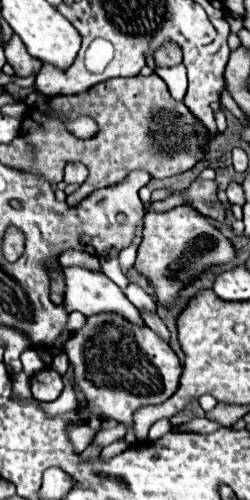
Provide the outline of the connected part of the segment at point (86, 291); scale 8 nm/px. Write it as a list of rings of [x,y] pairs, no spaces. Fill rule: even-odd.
[[[70,266],[70,268],[64,268],[64,274],[66,274],[66,294],[64,294],[64,304],[66,304],[66,310],[68,312],[82,312],[86,316],[92,316],[92,314],[102,314],[102,312],[114,312],[114,314],[120,314],[124,316],[130,324],[136,324],[136,326],[146,326],[144,324],[144,318],[140,316],[140,310],[126,298],[126,294],[108,278],[104,276],[102,272],[90,272],[86,268],[78,268],[78,266]]]

